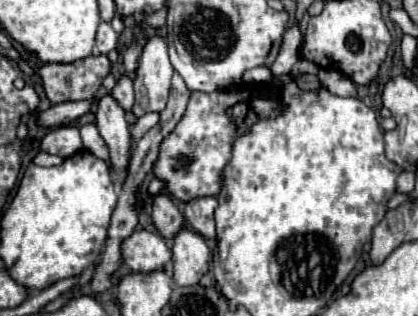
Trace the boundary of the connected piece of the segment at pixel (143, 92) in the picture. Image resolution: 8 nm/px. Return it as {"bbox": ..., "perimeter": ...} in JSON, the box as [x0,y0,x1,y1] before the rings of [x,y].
{"bbox":[132,36,174,116],"perimeter":[[[160,36],[150,38],[148,44],[144,46],[140,66],[134,78],[136,104],[132,112],[138,116],[146,112],[162,112],[168,100],[172,74],[174,68],[168,60],[166,40]]]}

